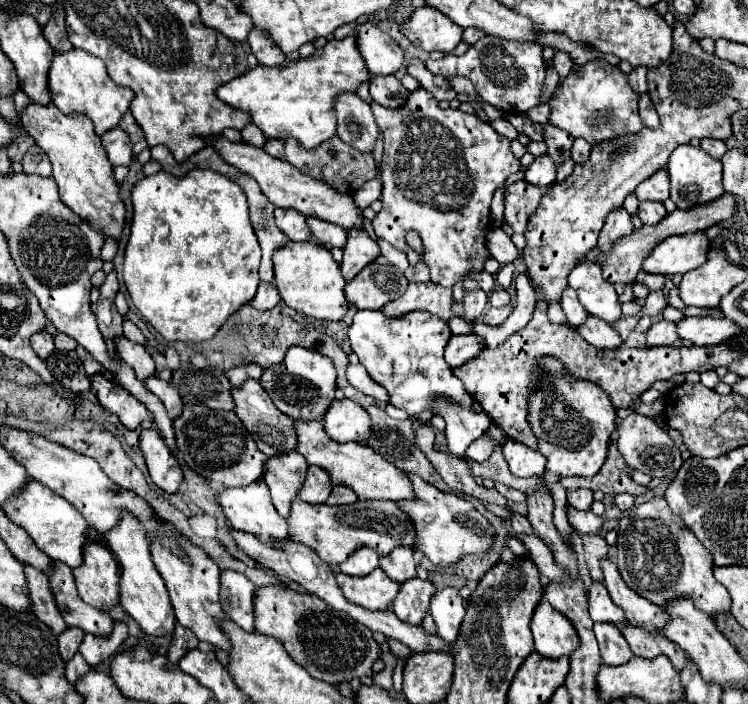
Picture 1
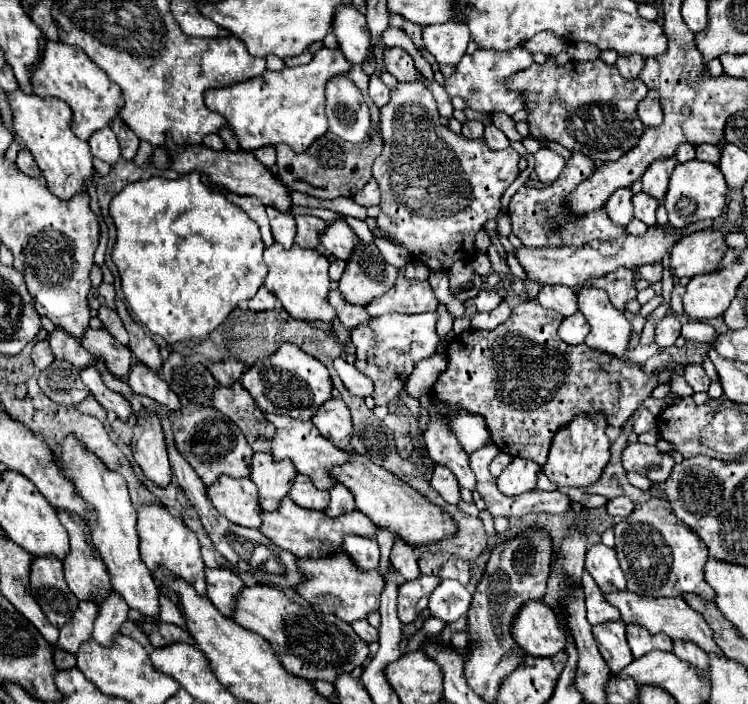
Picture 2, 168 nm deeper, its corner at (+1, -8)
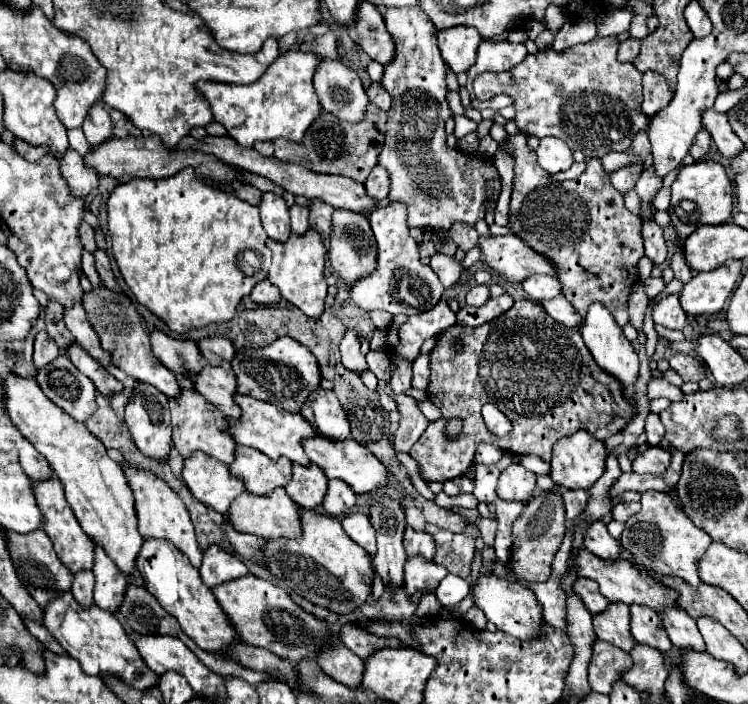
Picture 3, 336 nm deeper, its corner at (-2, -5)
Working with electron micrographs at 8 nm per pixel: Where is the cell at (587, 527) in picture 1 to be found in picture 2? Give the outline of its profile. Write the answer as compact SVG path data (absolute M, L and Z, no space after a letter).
M429 420L423 438L433 462L453 470L461 488L473 492L477 488L477 478L473 476L473 470L469 467L467 452L459 446L453 432L445 428L443 422L439 424L439 420Z

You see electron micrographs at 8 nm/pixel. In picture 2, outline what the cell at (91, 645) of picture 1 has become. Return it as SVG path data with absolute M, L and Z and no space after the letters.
M111 594L99 606L99 616L93 628L93 640L105 648L113 646L115 634L121 630L121 624L127 620L127 612L129 612L129 606L125 604L125 600L117 594Z

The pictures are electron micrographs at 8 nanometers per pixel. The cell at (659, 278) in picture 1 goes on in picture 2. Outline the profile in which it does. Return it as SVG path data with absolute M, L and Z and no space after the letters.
M647 264L645 268L639 268L639 274L643 280L655 284L655 282L661 282L661 276L663 276L663 266L661 264Z

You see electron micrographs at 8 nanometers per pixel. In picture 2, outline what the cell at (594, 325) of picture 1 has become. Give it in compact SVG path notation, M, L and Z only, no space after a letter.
M581 312L565 318L559 326L561 340L565 340L567 344L573 344L573 346L585 342L587 334L589 334L589 322L585 320L585 316Z

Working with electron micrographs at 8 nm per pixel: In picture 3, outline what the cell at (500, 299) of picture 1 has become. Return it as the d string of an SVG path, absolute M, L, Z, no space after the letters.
M474 285L474 287L468 291L468 295L466 295L466 305L480 307L480 305L484 305L488 299L490 299L488 285Z

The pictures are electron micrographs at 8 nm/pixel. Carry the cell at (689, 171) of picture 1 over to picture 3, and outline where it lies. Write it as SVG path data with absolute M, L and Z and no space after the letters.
M698 161L686 165L672 183L672 201L668 213L682 239L686 239L702 225L724 223L732 215L732 185L724 167L716 161Z

